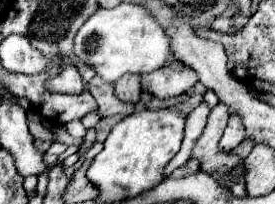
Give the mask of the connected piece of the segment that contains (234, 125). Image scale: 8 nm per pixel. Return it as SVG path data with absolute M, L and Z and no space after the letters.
M230 115L228 127L220 139L220 151L230 153L236 145L240 145L244 137L246 137L246 129L242 127L242 119L238 119L238 115Z

